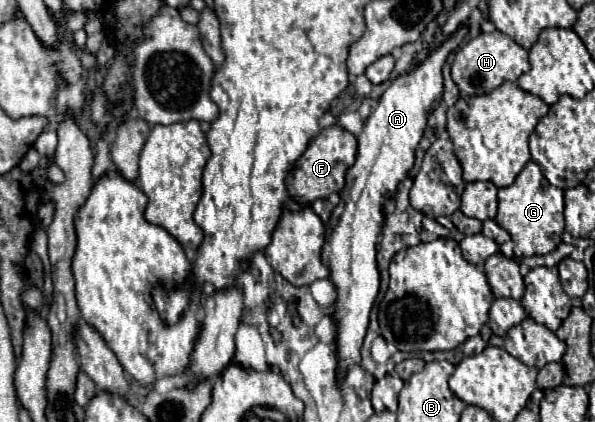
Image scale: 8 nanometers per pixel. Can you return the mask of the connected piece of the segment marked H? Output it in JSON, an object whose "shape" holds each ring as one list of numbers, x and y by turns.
{"shape":[[495,30,495,32,489,32,489,34,479,34,477,38,471,38,463,48,457,50,455,60,451,64,451,76,453,76,453,82,459,86,459,90,463,94,475,96,475,94,491,92,507,80,517,82,517,78,521,74,525,74,529,68,531,66,529,66,527,50,521,48,507,34]]}

